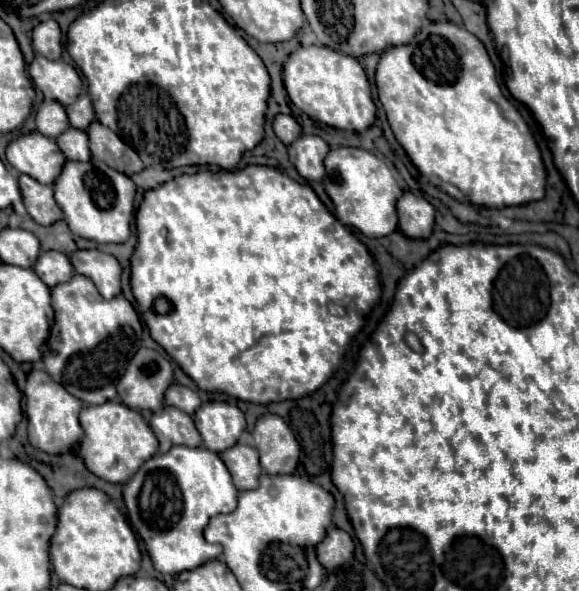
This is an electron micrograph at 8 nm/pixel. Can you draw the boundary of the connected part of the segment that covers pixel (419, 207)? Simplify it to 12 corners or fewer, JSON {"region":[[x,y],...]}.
{"region":[[406,192],[396,202],[404,236],[426,240],[434,226],[434,208]]}

